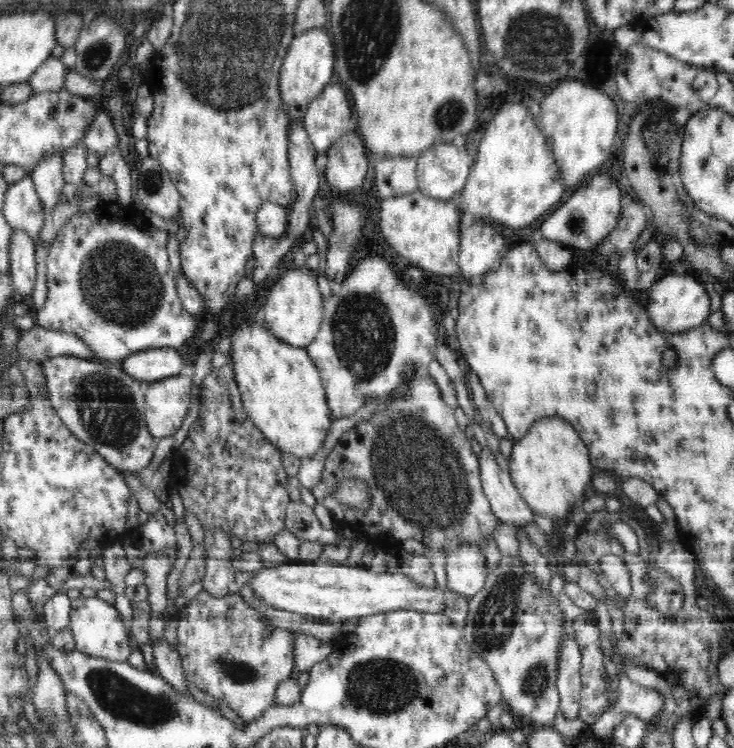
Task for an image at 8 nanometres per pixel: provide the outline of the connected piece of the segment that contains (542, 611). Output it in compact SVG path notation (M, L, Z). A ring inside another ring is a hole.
M520 555L505 556L500 558L498 566L488 574L484 588L469 598L467 621L461 629L468 647L492 669L496 681L500 683L504 705L510 713L516 718L530 717L534 725L543 727L553 727L560 710L556 678L560 644L565 634L562 618L562 610L554 594L541 589L541 584L529 572L524 559Z

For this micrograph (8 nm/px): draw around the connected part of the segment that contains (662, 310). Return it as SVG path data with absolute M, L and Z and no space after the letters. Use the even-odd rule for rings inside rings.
M690 271L683 274L668 273L649 288L644 298L654 327L662 333L666 331L683 334L687 330L702 326L710 312L710 296L701 280Z

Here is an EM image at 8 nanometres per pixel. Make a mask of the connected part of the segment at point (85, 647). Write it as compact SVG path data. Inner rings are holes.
M83 595L72 600L71 605L69 626L75 640L75 650L96 658L116 662L126 661L132 650L128 645L126 627L122 623L116 607L105 600L100 600L96 596L84 597Z

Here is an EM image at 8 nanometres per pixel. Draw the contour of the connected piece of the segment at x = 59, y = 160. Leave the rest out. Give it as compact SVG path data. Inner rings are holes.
M60 153L46 155L31 172L32 180L44 212L47 213L60 200L64 175L62 174L63 158Z

